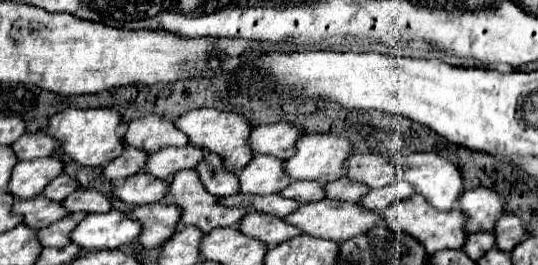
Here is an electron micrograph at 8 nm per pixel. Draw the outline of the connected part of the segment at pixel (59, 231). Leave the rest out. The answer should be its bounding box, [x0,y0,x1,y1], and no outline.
[36,212,86,248]

